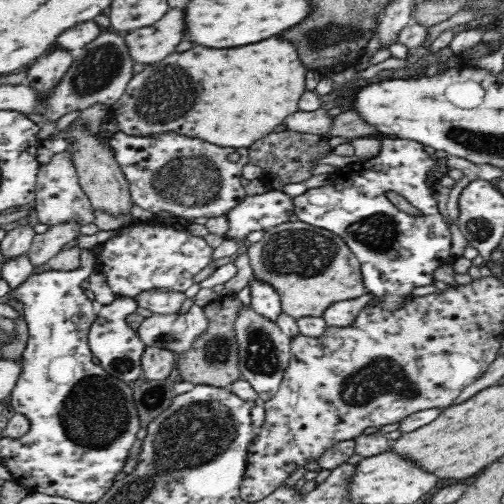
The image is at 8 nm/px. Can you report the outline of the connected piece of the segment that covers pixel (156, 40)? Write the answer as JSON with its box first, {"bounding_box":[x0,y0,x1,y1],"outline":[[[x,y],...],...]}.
{"bounding_box":[123,9,184,65],"outline":[[[170,9],[170,12],[164,18],[160,18],[152,26],[145,26],[124,33],[123,39],[130,59],[134,61],[134,64],[143,65],[161,62],[175,52],[174,48],[178,46],[178,42],[182,42],[182,34],[180,34],[180,32],[184,32],[182,28],[184,28],[182,26],[182,10]]]}

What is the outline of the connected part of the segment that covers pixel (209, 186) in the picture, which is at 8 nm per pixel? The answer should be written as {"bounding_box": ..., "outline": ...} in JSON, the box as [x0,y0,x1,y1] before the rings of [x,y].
{"bounding_box":[109,130,250,220],"outline":[[[119,130],[109,138],[109,149],[128,181],[131,201],[155,215],[159,210],[171,210],[179,220],[200,218],[200,216],[220,216],[245,200],[242,166],[250,163],[246,147],[234,149],[218,146],[174,131],[162,131],[151,135],[129,135]]]}

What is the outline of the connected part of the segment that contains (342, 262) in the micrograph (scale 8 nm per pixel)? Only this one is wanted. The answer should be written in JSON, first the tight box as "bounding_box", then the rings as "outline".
{"bounding_box":[245,219,366,319],"outline":[[[296,219],[269,228],[263,238],[247,244],[245,249],[254,269],[254,277],[270,283],[280,295],[281,307],[286,314],[295,319],[305,316],[321,316],[323,310],[333,302],[358,298],[366,294],[359,260],[340,235]]]}

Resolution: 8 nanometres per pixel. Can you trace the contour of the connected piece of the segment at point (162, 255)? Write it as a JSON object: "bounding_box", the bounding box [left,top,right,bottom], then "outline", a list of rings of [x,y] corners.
{"bounding_box":[93,222,213,298],"outline":[[[136,222],[126,225],[116,231],[103,244],[93,246],[93,255],[96,261],[96,270],[104,274],[108,288],[116,297],[124,296],[133,298],[138,293],[150,289],[168,289],[184,292],[194,284],[194,275],[206,268],[212,261],[213,249],[204,241],[204,237],[195,236],[188,229],[188,224],[181,224],[179,227],[170,224],[155,224],[149,222]]]}

